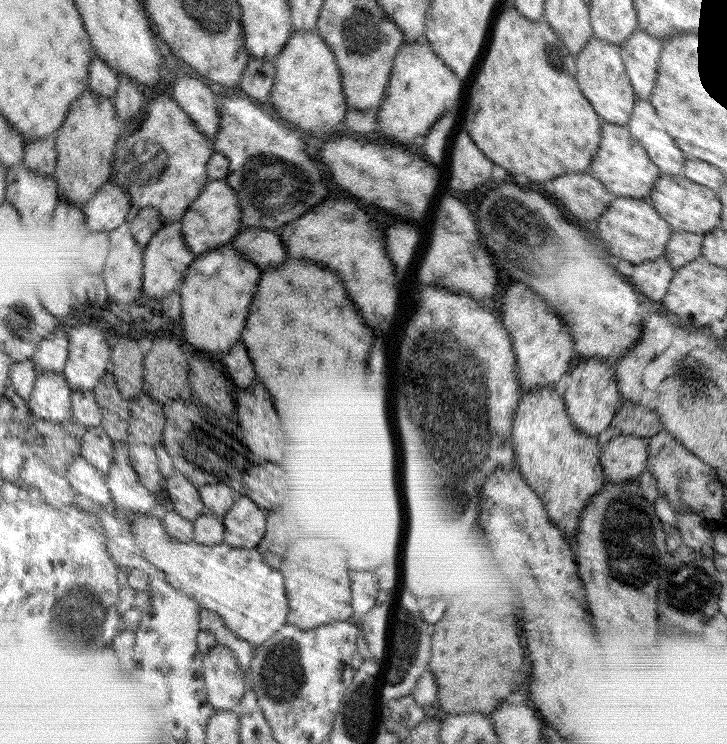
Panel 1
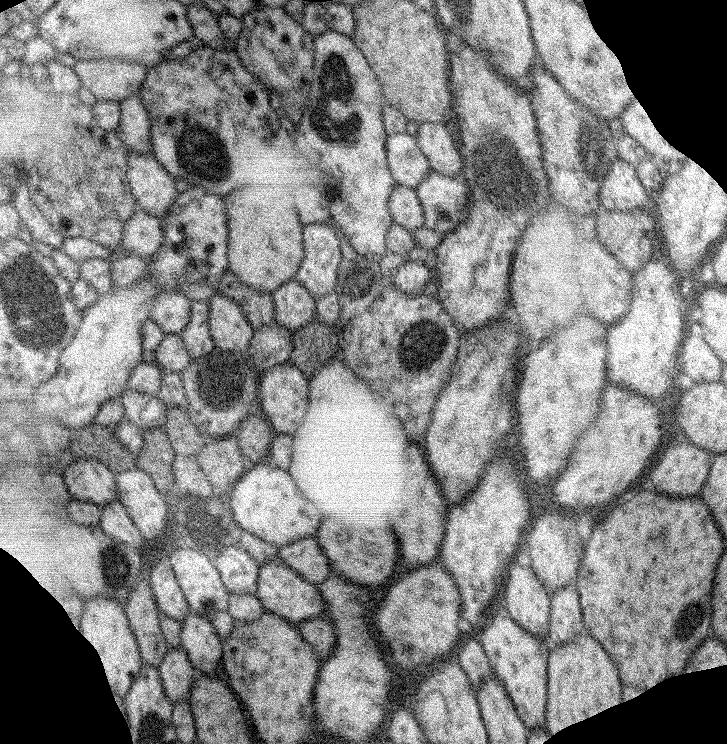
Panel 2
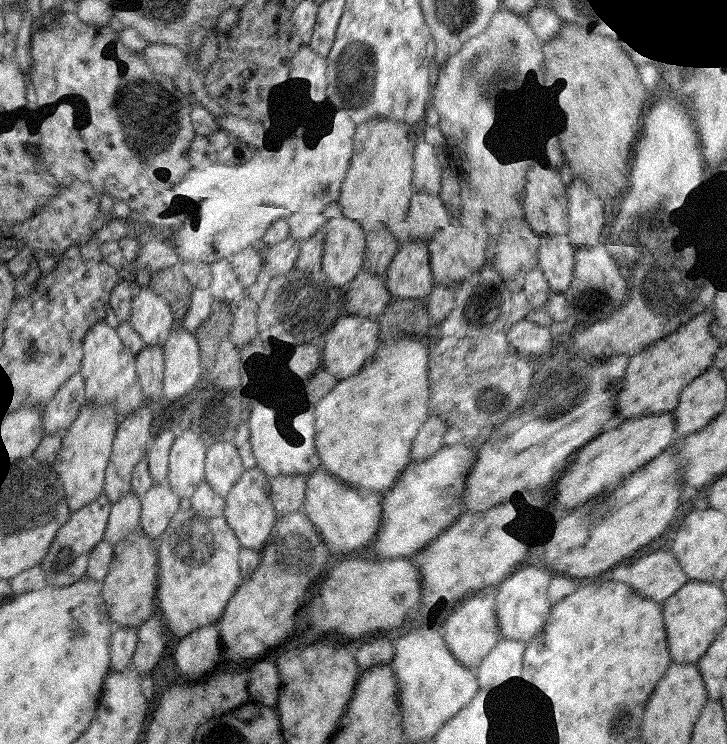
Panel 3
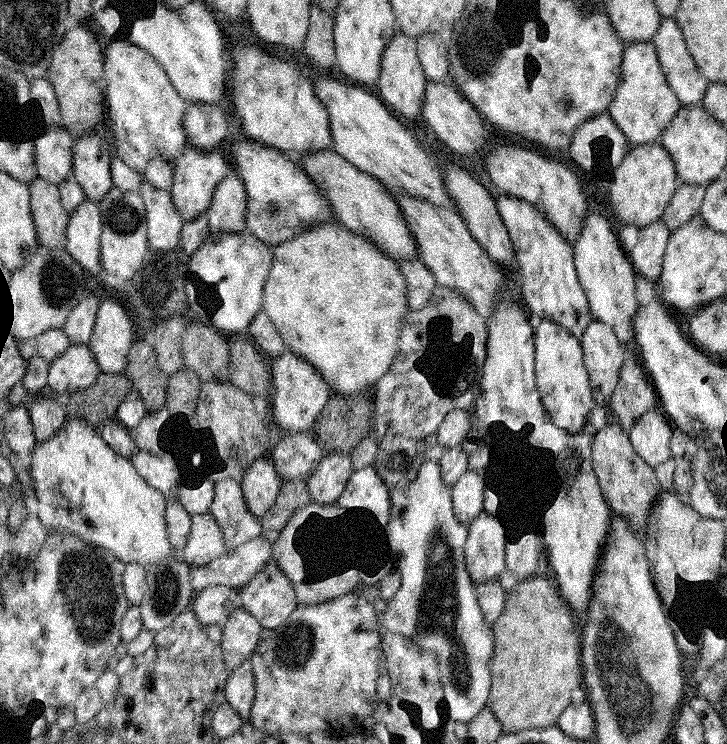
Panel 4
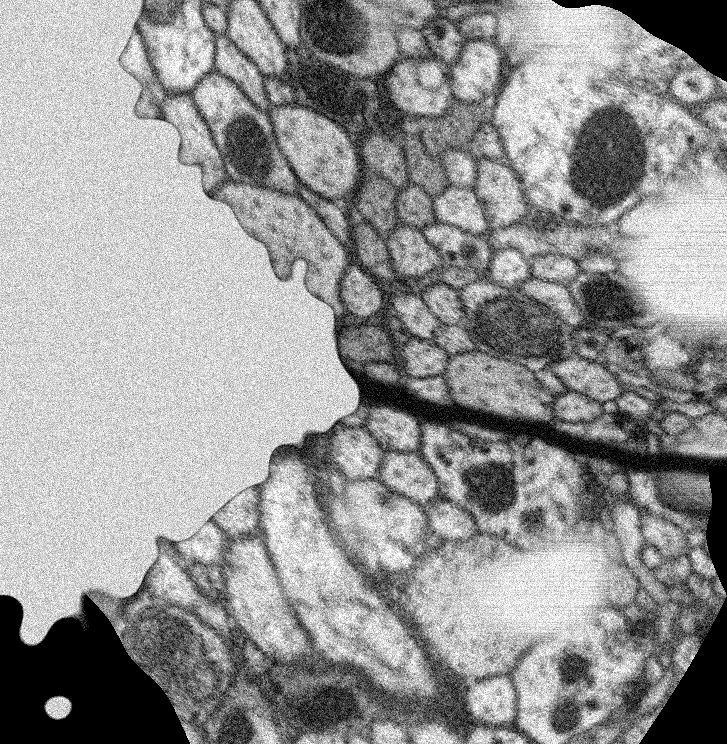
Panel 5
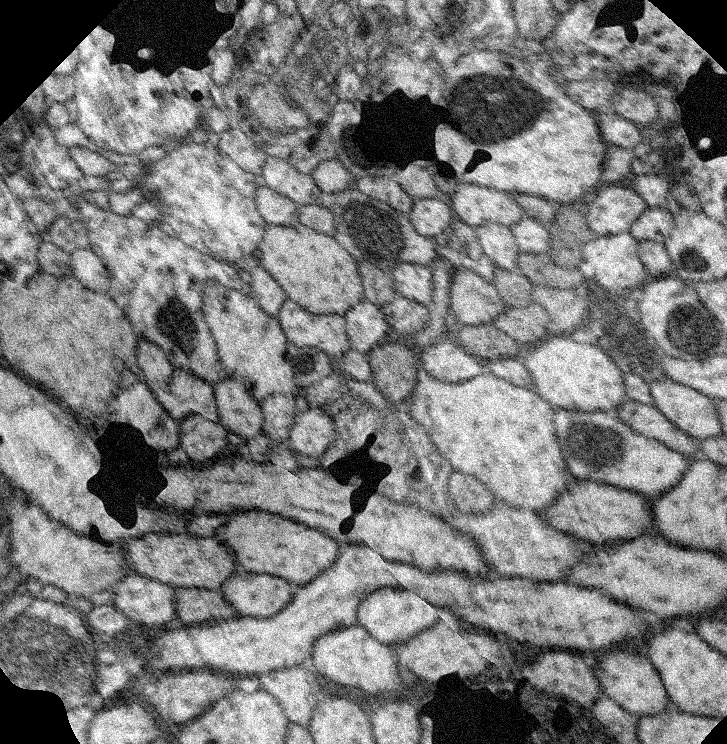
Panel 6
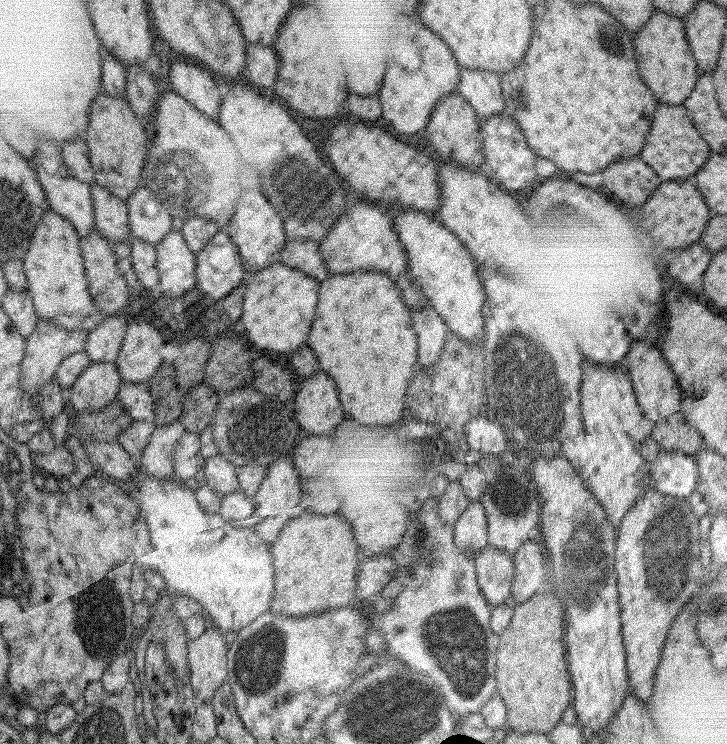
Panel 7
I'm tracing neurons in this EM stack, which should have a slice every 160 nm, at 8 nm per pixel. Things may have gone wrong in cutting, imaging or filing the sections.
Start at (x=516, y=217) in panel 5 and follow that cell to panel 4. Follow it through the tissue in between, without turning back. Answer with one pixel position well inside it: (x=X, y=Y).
(x=160, y=473)

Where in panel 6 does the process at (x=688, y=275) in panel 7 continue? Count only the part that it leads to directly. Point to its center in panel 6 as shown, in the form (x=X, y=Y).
(x=295, y=689)

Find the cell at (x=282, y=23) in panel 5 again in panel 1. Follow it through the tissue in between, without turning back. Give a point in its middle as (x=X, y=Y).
(x=165, y=264)

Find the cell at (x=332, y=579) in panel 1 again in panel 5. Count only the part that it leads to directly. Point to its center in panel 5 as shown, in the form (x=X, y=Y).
(x=491, y=388)

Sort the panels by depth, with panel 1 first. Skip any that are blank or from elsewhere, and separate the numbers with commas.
1, 7, 3, 2, 4, 6, 5

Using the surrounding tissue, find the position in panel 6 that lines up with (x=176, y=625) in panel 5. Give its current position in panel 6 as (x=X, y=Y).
(x=85, y=648)

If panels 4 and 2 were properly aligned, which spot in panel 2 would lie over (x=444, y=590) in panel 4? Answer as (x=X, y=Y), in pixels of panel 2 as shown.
(x=354, y=153)

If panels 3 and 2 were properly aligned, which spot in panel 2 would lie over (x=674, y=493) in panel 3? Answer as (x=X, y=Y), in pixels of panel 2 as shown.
(x=653, y=376)

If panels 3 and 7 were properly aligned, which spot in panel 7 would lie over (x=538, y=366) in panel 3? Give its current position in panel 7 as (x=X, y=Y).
(x=493, y=403)

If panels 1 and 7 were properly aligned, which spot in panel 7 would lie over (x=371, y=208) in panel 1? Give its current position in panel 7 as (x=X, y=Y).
(x=407, y=221)

